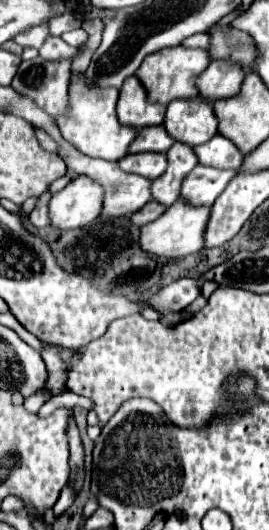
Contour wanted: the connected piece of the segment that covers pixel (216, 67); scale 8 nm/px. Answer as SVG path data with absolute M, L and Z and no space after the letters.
M212 61L204 73L196 79L198 95L206 101L216 99L228 99L234 97L240 91L244 79L244 71L238 65L232 65L228 61Z

